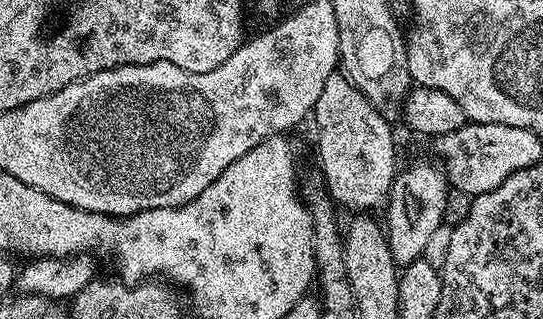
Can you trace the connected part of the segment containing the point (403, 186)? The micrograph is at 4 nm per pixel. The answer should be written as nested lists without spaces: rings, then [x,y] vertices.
[[[417,161],[410,169],[402,168],[394,177],[393,190],[390,191],[387,198],[387,208],[384,210],[383,216],[389,220],[389,225],[387,223],[389,251],[398,266],[404,267],[410,265],[412,261],[418,260],[424,254],[421,252],[428,247],[429,240],[436,235],[437,228],[442,228],[450,188],[446,170],[440,164],[439,166],[432,165],[429,161]]]

